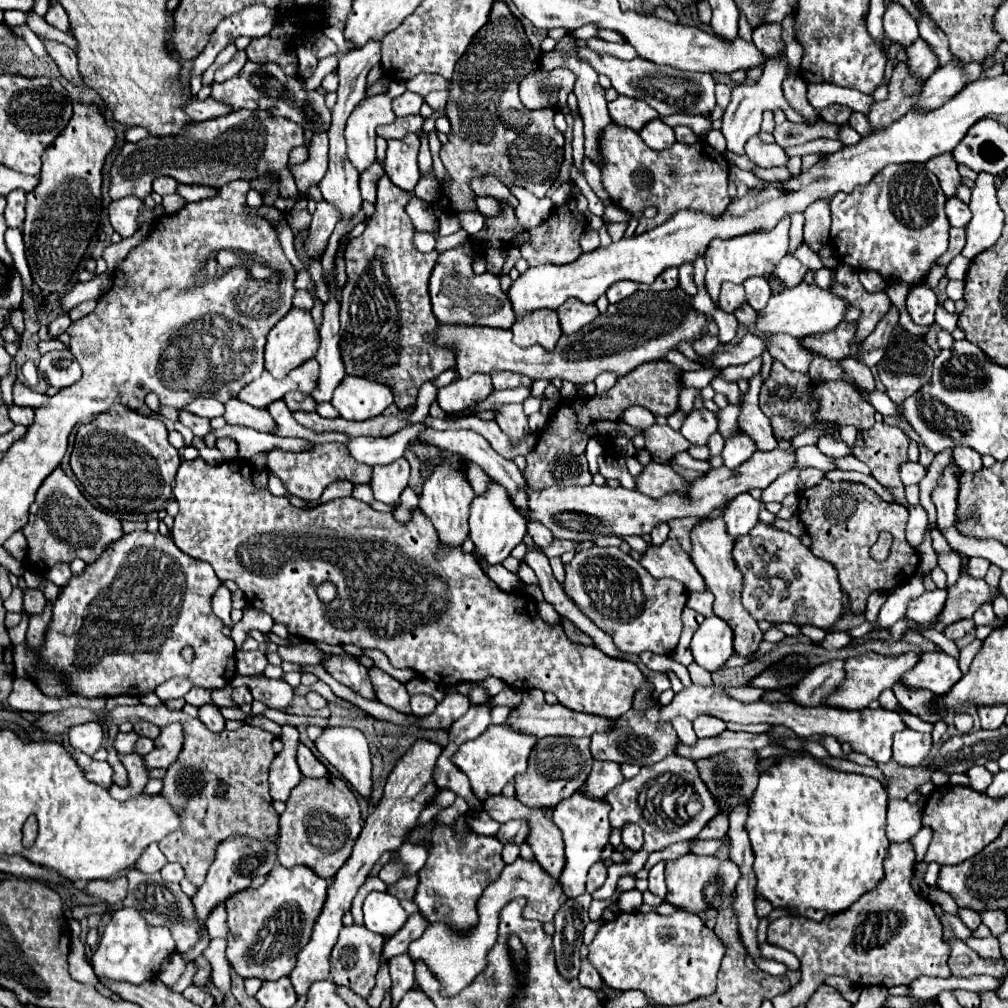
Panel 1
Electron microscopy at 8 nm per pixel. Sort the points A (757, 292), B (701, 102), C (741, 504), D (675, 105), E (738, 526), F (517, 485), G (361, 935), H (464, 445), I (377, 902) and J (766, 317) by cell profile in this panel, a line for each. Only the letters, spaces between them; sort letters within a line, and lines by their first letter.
A
B D
C E
F H
G
I
J

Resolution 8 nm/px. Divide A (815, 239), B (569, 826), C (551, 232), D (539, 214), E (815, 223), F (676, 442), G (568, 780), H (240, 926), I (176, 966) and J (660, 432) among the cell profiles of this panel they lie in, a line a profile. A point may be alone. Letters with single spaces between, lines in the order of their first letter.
A E
B
C
D
F J
G
H
I

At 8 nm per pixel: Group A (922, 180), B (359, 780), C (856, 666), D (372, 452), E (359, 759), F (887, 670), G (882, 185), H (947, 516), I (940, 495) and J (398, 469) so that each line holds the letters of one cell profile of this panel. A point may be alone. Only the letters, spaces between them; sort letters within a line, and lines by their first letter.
A G
B E
C F
D
H I
J

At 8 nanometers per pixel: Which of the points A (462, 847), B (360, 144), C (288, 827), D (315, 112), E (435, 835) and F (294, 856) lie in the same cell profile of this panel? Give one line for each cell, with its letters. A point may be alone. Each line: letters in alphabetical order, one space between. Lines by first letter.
A E
B
C F
D

